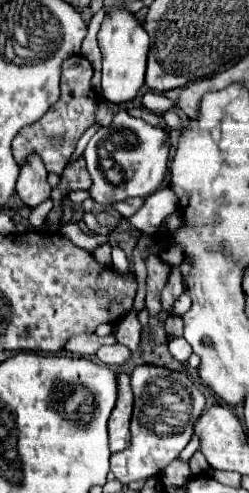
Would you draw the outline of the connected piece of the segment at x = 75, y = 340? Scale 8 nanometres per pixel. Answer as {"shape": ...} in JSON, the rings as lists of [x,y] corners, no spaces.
{"shape":[[[111,333],[107,337],[99,337],[99,335],[77,335],[77,337],[71,337],[71,341],[67,341],[65,349],[71,351],[71,353],[77,353],[77,355],[83,355],[83,357],[89,357],[93,353],[97,353],[99,347],[103,345],[113,345],[117,343],[117,337]]]}

